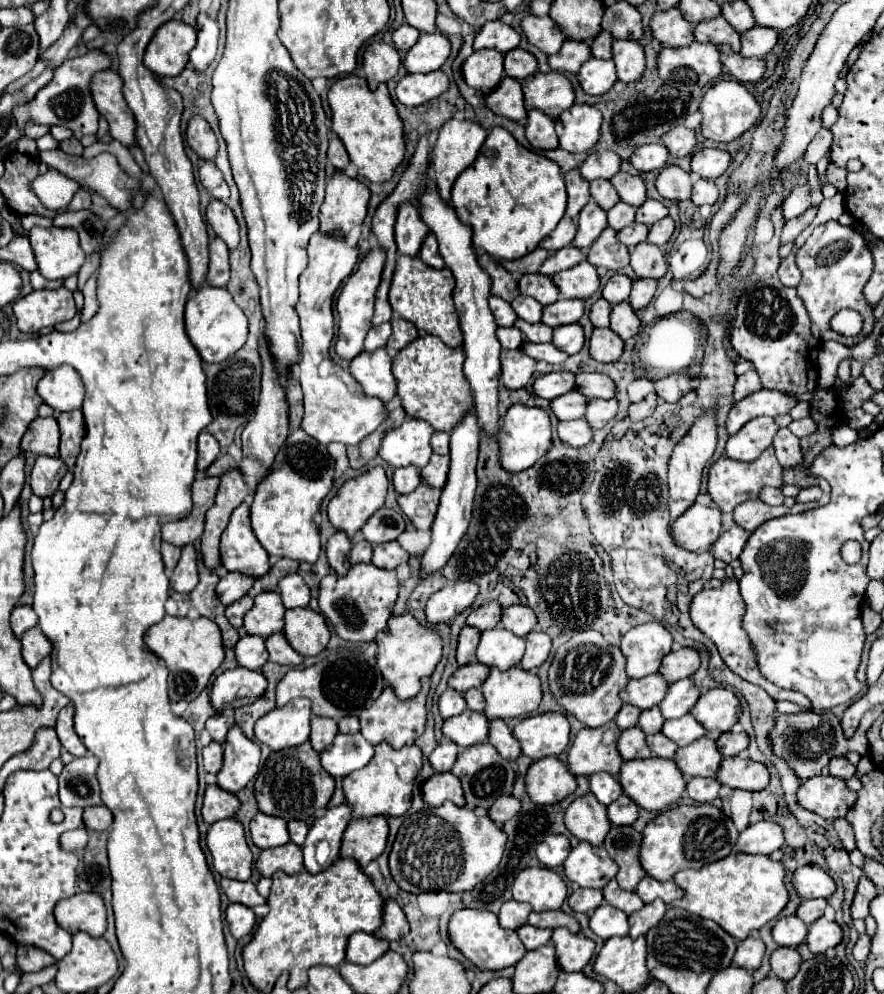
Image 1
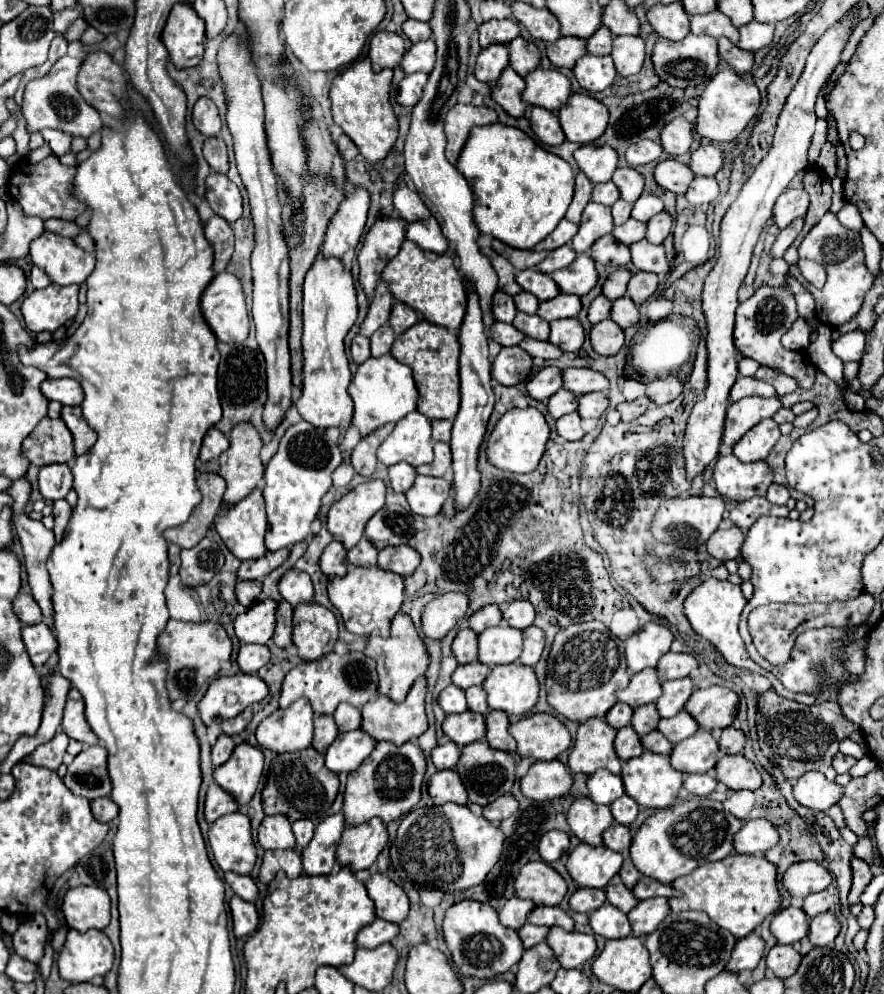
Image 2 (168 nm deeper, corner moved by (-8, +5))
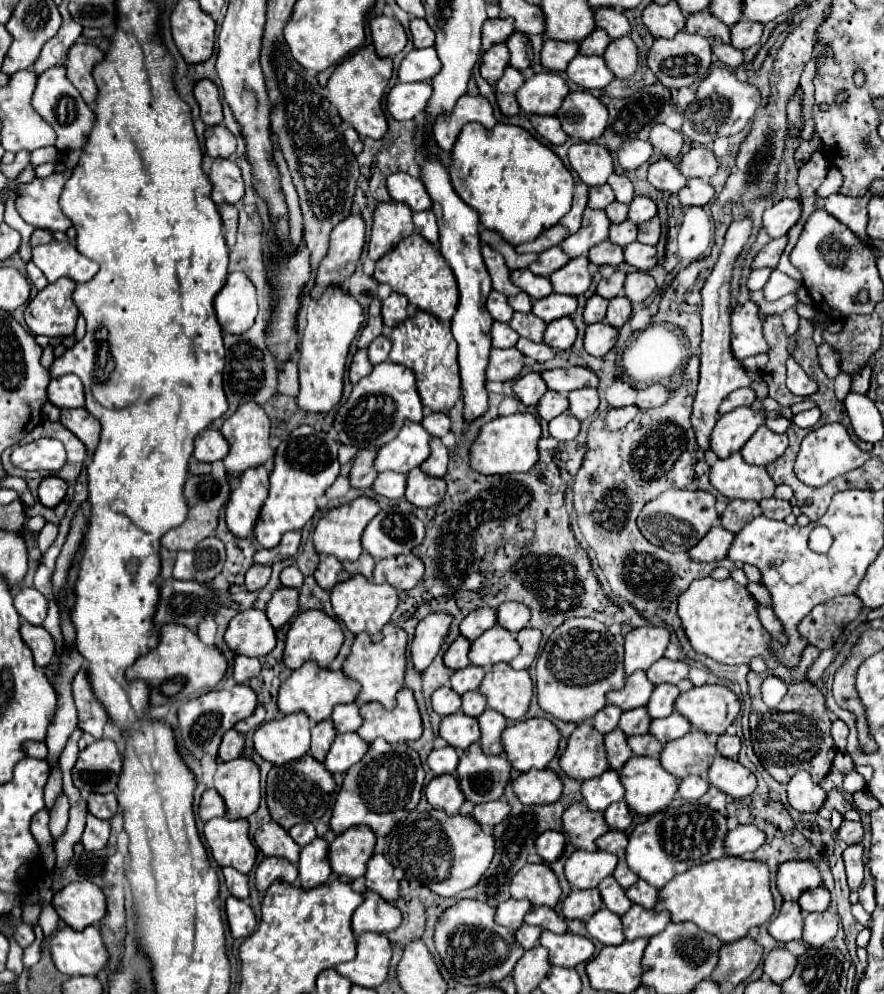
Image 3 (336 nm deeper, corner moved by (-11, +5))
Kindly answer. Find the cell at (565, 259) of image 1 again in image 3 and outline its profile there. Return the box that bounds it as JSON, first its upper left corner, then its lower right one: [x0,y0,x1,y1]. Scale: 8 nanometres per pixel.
[529,246,569,276]

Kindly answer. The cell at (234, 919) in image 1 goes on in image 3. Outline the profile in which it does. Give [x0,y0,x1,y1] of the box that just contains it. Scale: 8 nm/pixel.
[225,896,257,938]

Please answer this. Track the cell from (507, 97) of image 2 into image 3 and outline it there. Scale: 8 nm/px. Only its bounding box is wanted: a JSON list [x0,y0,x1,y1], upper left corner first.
[495,66,525,116]

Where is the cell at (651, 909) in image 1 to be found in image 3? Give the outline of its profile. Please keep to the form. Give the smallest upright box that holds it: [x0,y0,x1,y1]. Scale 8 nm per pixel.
[621,904,671,942]

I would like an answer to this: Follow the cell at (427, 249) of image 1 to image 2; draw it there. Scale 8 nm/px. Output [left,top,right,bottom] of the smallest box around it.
[406,218,450,254]

